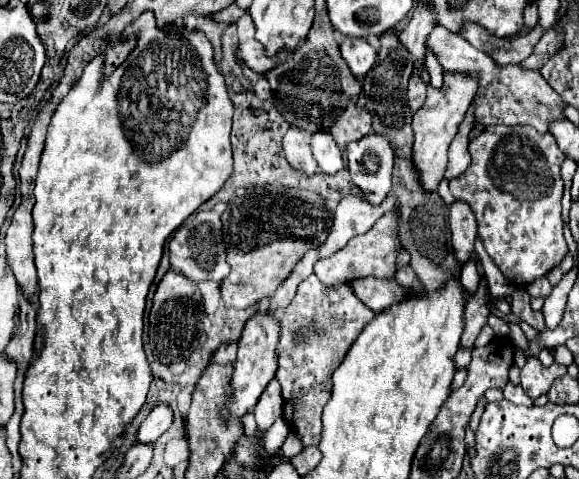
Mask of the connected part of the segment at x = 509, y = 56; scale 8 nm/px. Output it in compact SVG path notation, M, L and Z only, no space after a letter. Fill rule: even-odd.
M469 23L463 29L463 37L471 43L477 45L481 51L485 51L487 55L491 55L493 61L497 61L499 65L511 65L511 63L521 63L531 55L533 45L537 45L537 41L543 35L543 27L541 23L537 23L535 29L531 29L529 33L523 35L515 35L515 37L503 37L497 39L493 35L489 35L481 25Z

